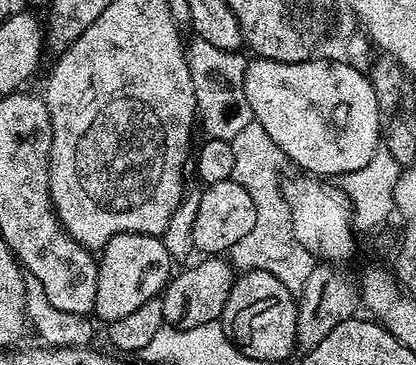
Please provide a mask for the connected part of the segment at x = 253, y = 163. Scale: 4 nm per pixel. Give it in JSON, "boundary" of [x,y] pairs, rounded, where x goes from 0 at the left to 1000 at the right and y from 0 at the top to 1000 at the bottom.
{"boundary":[[[589,359],[567,370],[553,389],[558,425],[567,433],[558,444],[563,479],[558,493],[577,501],[596,534],[606,534],[606,556],[615,564],[615,622],[567,666],[548,696],[548,712],[565,740],[644,742],[644,753],[663,753],[692,797],[716,808],[743,753],[760,729],[760,707],[736,679],[716,668],[702,633],[702,589],[678,532],[680,488],[668,488],[668,460],[683,452],[678,416],[627,359]]]}

